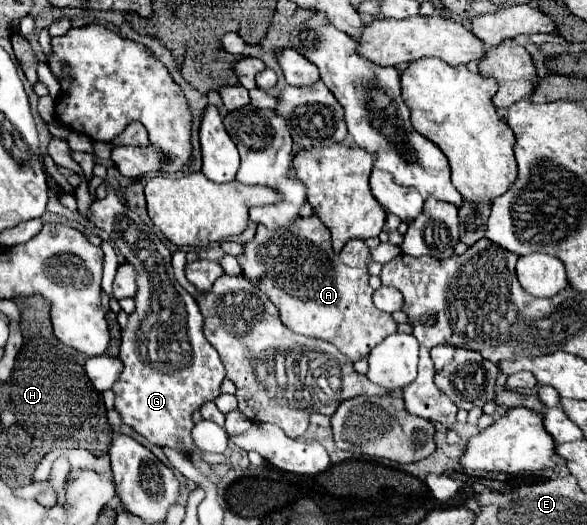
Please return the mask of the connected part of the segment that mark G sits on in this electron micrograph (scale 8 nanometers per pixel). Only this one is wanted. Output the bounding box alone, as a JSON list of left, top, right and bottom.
[89,183,225,484]

